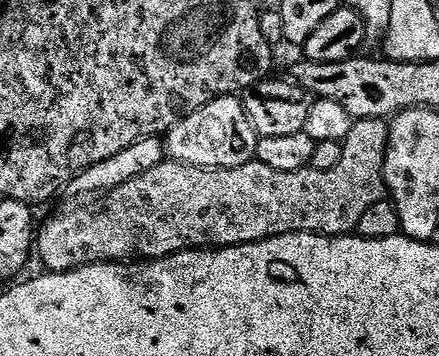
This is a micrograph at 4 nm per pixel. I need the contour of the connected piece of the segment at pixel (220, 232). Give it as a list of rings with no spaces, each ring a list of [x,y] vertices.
[[[384,118],[356,120],[341,143],[341,163],[329,171],[310,167],[301,171],[273,171],[273,167],[265,167],[265,163],[257,159],[232,169],[199,169],[195,165],[164,159],[148,173],[137,175],[137,179],[129,179],[129,183],[102,194],[96,205],[49,218],[43,230],[37,233],[37,257],[39,253],[44,270],[67,273],[85,265],[158,259],[189,249],[252,245],[254,241],[268,241],[286,233],[317,233],[324,237],[350,234],[358,230],[361,215],[365,215],[373,203],[384,201],[388,196],[383,180],[388,139],[389,125]]]

